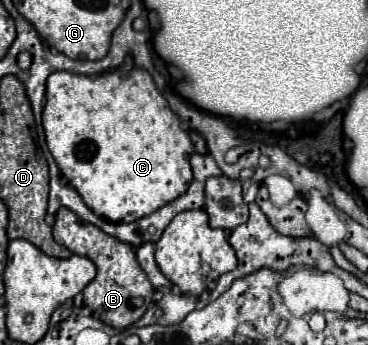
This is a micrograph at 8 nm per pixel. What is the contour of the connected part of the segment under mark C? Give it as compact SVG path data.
M133 68L127 76L119 70L97 76L53 72L47 78L43 130L47 148L61 174L97 216L111 222L135 222L153 214L161 206L179 198L193 180L189 166L193 144L189 134L181 128L181 120L173 114L167 100L157 90L151 74L143 68Z

